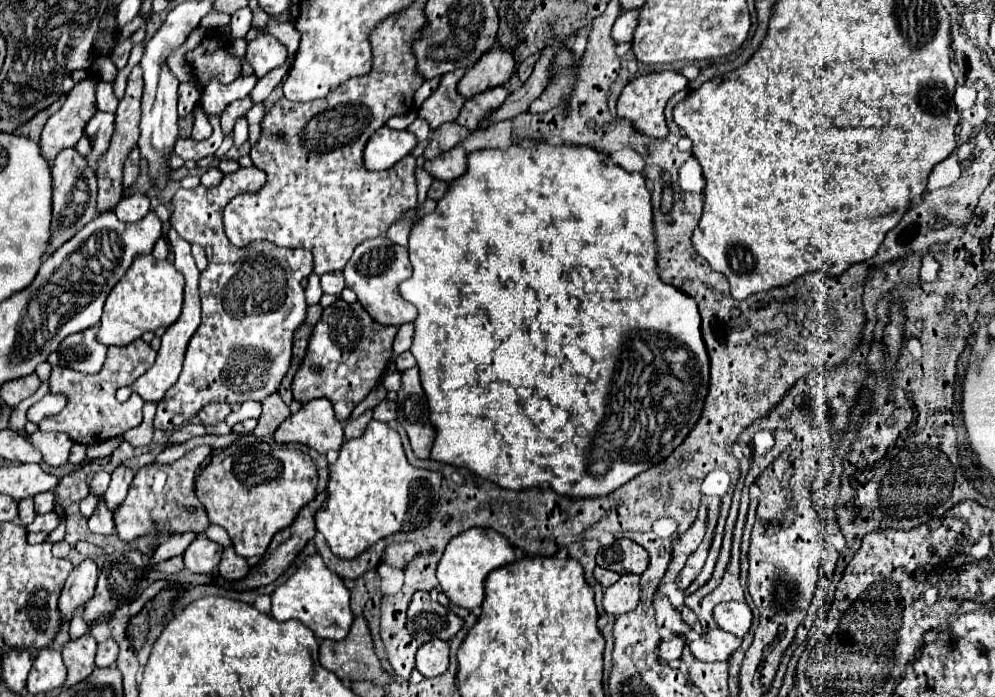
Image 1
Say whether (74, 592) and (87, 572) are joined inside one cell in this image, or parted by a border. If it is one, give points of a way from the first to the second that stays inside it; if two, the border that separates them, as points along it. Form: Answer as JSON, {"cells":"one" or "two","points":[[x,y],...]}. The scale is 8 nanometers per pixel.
{"cells":"one","points":[[81,583]]}

